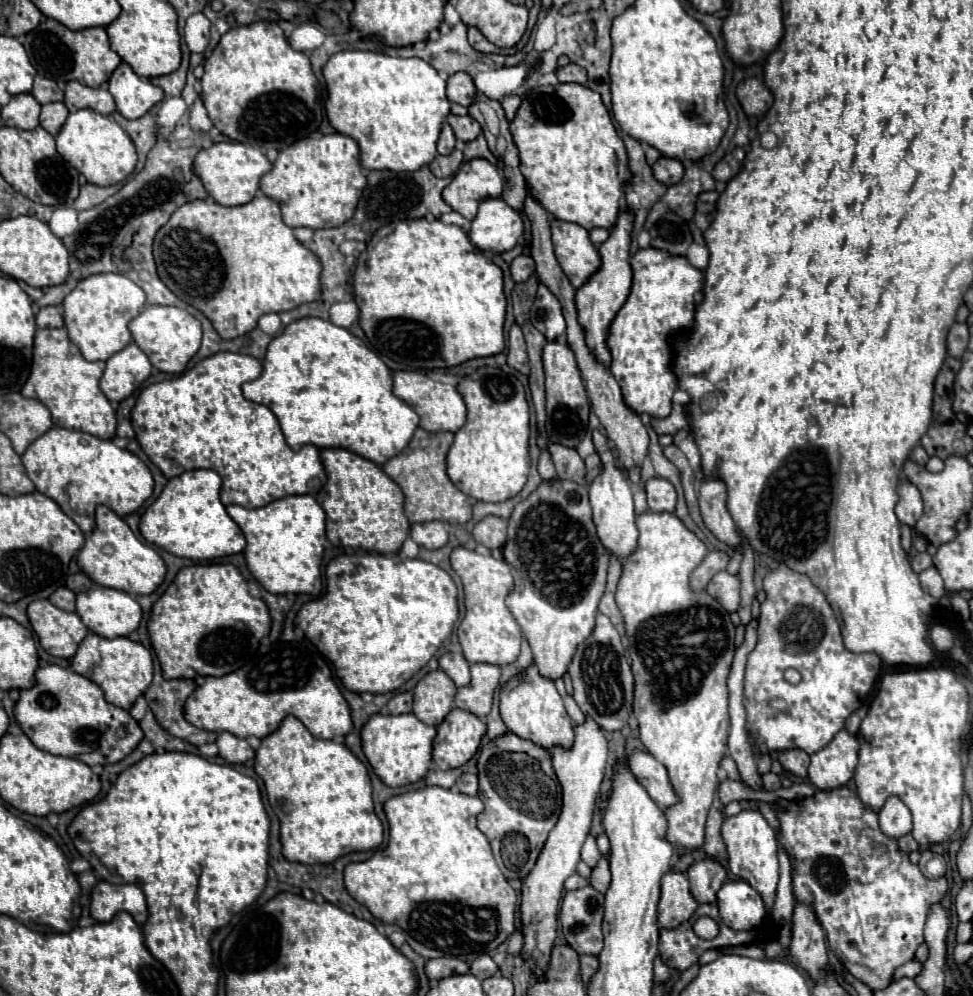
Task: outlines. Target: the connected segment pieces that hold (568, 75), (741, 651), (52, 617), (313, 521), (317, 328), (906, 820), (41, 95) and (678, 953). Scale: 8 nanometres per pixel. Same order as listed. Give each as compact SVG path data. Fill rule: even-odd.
M569 63L567 67L557 69L557 79L561 83L581 83L581 85L585 85L587 83L587 73L585 73L583 67L579 67L575 63Z
M751 619L749 625L745 627L745 641L741 647L737 647L735 651L735 659L731 665L731 673L729 673L729 715L731 715L731 733L729 733L729 753L737 763L737 771L743 779L743 783L747 783L751 789L761 791L763 789L763 781L761 775L757 771L757 763L755 763L755 755L747 737L747 729L745 729L745 707L743 707L743 671L745 671L745 661L747 655L753 651L757 643L757 619Z
M47 599L33 601L27 607L27 615L41 647L53 657L71 659L89 633L77 613L57 609Z
M289 495L283 499L277 499L265 507L259 509L245 509L241 505L229 505L227 507L229 517L241 527L247 547L245 547L245 561L253 577L273 595L283 593L307 593L307 595L319 595L323 589L321 581L321 559L325 551L325 511L311 495Z
M303 317L289 323L269 343L263 373L255 381L243 385L243 395L245 399L261 403L273 411L291 449L309 443L319 449L341 447L355 451L377 465L383 465L387 459L401 453L419 425L417 413L393 395L391 369L373 351L369 351L359 337L319 317Z
M889 797L879 811L881 831L889 837L901 837L911 831L911 813L899 797Z
M41 75L35 77L31 95L41 103L53 103L53 101L63 101L63 89L53 81L53 79L45 79Z
M697 909L695 915L681 923L675 929L661 929L659 931L659 957L667 967L673 967L677 971L685 971L689 969L697 957L707 951L707 949L719 949L719 947L733 947L733 945L745 945L747 939L745 935L729 935L729 927L723 925L721 917L719 917L719 909ZM699 917L713 917L719 923L719 935L711 941L699 939L693 933L693 923Z

